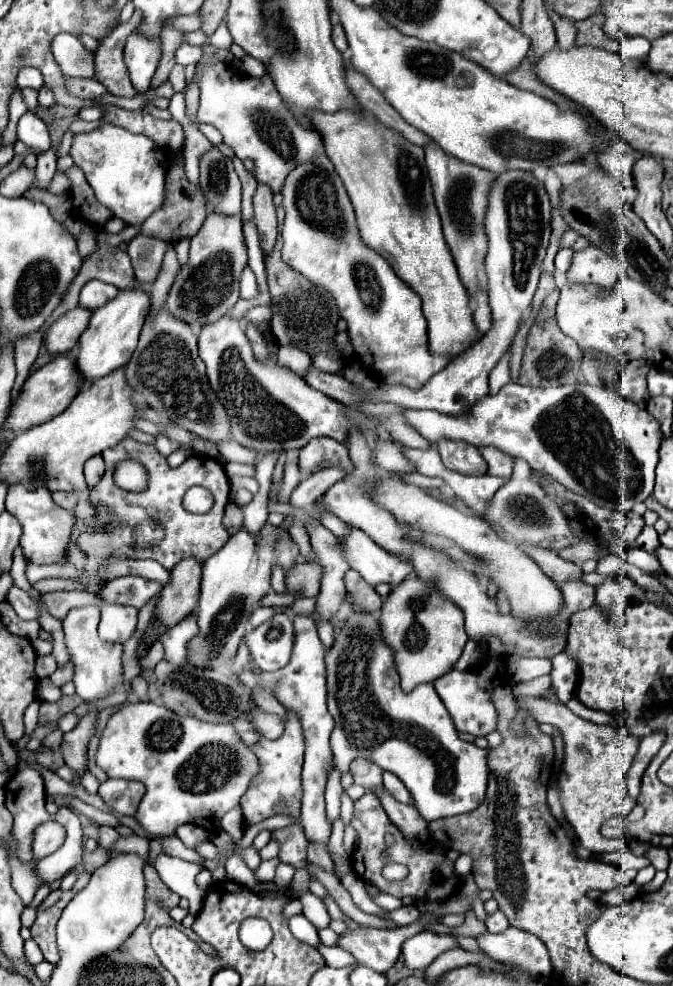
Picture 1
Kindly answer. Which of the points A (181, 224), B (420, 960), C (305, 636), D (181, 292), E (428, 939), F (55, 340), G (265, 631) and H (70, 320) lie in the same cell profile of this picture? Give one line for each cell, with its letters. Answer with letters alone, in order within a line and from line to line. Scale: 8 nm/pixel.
A
B E
C
D
F H
G

